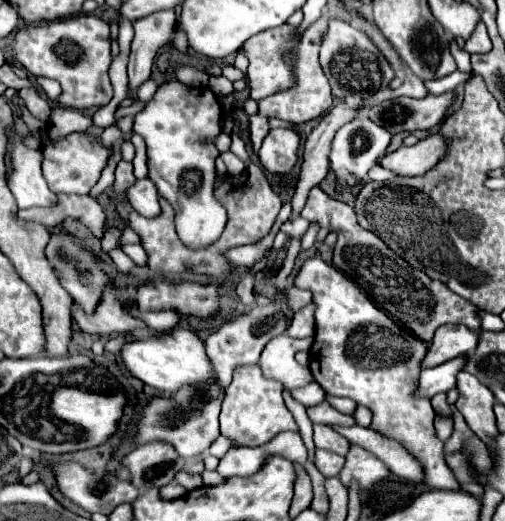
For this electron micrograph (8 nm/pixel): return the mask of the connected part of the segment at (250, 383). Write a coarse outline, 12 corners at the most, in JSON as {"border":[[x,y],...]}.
{"border":[[236,368],[220,434],[262,446],[298,430],[280,384]]}

